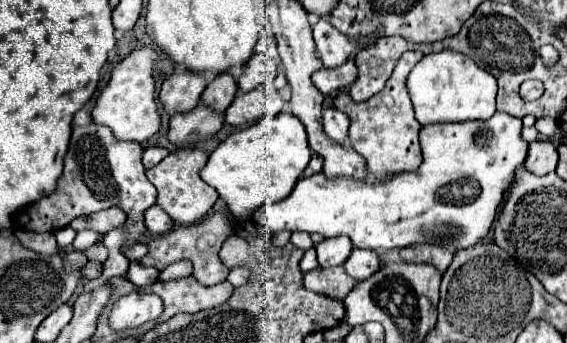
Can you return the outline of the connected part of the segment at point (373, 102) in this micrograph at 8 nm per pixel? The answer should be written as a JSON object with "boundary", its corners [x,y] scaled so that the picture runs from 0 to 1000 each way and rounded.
{"boundary":[[[737,146],[734,152],[716,152],[705,169],[705,181],[698,187],[695,216],[681,239],[681,257],[674,268],[667,268],[663,280],[656,280],[653,292],[621,297],[617,274],[603,268],[586,297],[586,315],[603,321],[617,344],[617,414],[621,414],[621,431],[635,455],[642,455],[646,490],[667,525],[684,519],[684,507],[734,496],[741,484],[741,472],[744,472],[741,420],[737,420],[737,379],[734,379],[734,367],[741,367],[741,362],[730,344],[727,297],[723,297],[723,280],[720,280],[716,251],[713,251],[716,222],[741,181],[744,163],[748,157],[737,152]]]}

